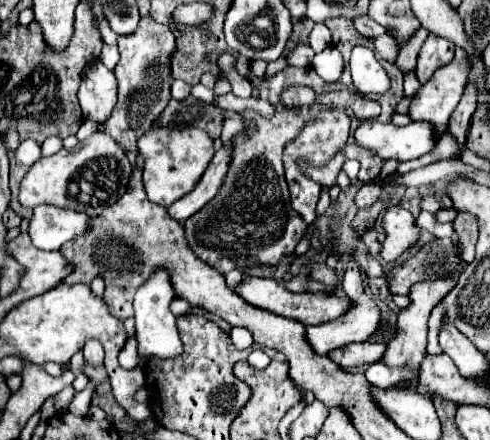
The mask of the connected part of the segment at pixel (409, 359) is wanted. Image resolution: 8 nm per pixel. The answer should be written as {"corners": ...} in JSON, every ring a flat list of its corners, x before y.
{"corners":[[445,276,445,278,435,278,435,280,421,280,415,282,409,290,409,300,411,304,397,314,397,332,389,340,383,362,387,366,407,366,407,364,421,364,425,356,425,346,427,346,427,320,431,310,451,292,451,288,457,284,457,278]]}

